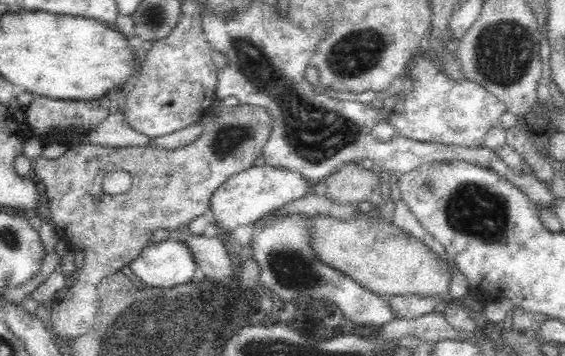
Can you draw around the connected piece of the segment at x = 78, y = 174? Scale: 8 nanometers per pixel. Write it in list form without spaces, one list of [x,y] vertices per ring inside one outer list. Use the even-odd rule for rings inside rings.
[[[220,104],[214,108],[212,116],[208,114],[204,117],[203,127],[202,134],[184,147],[160,149],[150,147],[150,144],[126,147],[78,144],[68,147],[65,154],[56,160],[48,160],[43,154],[34,160],[33,177],[44,184],[53,226],[58,227],[60,235],[67,236],[76,249],[85,252],[84,266],[79,270],[72,286],[65,286],[58,292],[57,297],[49,302],[50,326],[57,339],[67,336],[73,340],[90,330],[99,306],[97,289],[100,280],[108,272],[121,270],[134,260],[143,248],[151,243],[150,237],[155,231],[165,229],[177,234],[181,227],[186,227],[198,216],[208,214],[210,199],[214,192],[238,172],[252,167],[256,159],[263,155],[263,147],[272,128],[272,119],[262,107],[240,104],[231,107]],[[113,171],[130,174],[132,185],[128,192],[116,195],[104,193],[102,189],[104,176]]]

